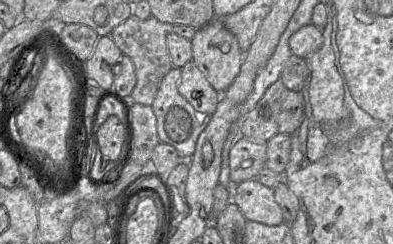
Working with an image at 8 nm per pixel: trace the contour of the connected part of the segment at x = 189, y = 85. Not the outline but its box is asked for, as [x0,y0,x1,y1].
[178,60,221,116]

